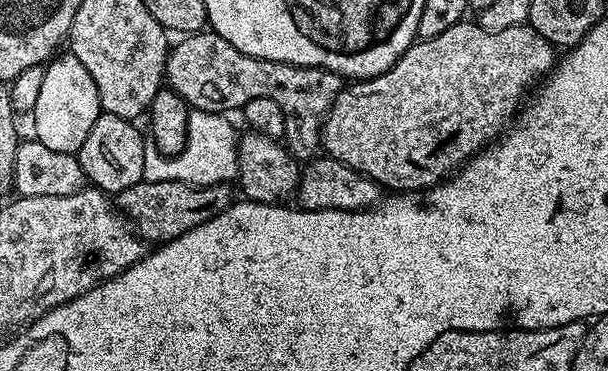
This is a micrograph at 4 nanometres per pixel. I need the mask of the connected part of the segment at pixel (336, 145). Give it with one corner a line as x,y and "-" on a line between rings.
462,22
451,26
451,30
443,30
443,34
435,34
435,38
418,39
383,75
350,83
350,88
349,85
342,87
341,93
335,98
328,119
325,120
325,127
321,130
321,142
324,151
329,151
326,153
332,159
351,166
357,172
362,172
364,176
370,176
372,180
381,185
382,189
396,190
398,193
403,193
421,192
424,189
435,187
441,181
449,179
458,168
465,165
472,156
476,156
481,149
487,148
494,143
510,127
511,121
518,115
519,109
526,99
525,91
529,87
532,89
538,81
553,71
555,67
555,56
553,60
555,48
554,45
547,42
547,38
543,38
543,34
539,34
528,22
519,26
510,26
507,30
495,30
494,32
483,30
480,23
469,23

